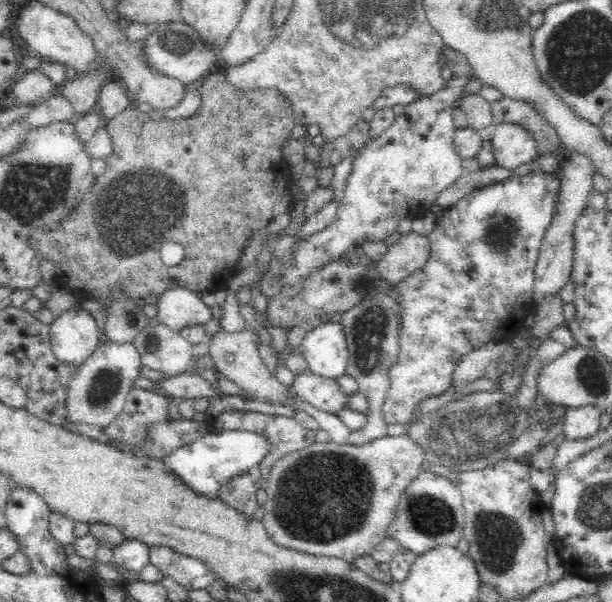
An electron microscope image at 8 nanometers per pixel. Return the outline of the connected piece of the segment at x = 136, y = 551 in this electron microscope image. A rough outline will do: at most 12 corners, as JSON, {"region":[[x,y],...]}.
{"region":[[123,539],[112,548],[110,563],[138,573],[148,562],[149,546]]}

